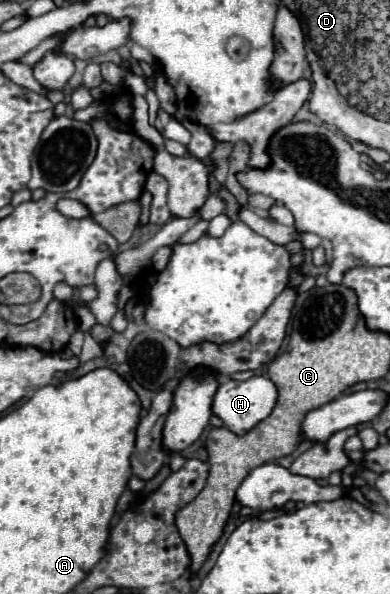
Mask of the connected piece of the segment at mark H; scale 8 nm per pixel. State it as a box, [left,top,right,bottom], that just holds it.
[212,375,276,435]

